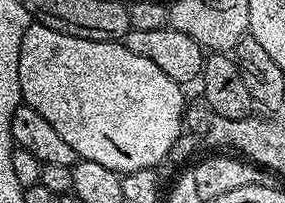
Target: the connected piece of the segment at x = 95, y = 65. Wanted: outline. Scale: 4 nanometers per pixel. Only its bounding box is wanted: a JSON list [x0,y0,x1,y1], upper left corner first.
[18,23,183,174]

